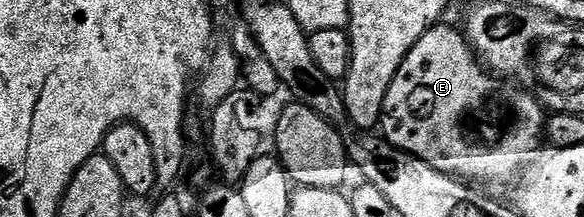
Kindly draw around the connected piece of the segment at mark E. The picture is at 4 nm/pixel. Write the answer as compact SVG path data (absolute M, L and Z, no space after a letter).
M440 22L420 38L413 50L409 50L385 94L382 139L451 177L467 182L484 180L487 184L514 181L540 155L539 147L544 147L545 109L538 96L514 83L507 83L511 82L504 82L484 67L460 29L458 32L447 22Z

